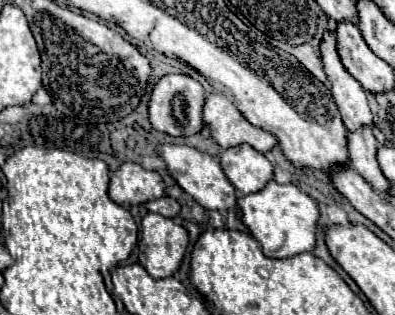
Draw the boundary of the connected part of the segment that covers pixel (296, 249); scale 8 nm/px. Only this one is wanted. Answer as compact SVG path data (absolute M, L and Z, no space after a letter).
M269 181L261 191L237 197L237 207L241 213L241 223L261 243L265 257L285 259L313 249L319 209L317 203L309 195L301 193L293 183L279 185L275 181Z

